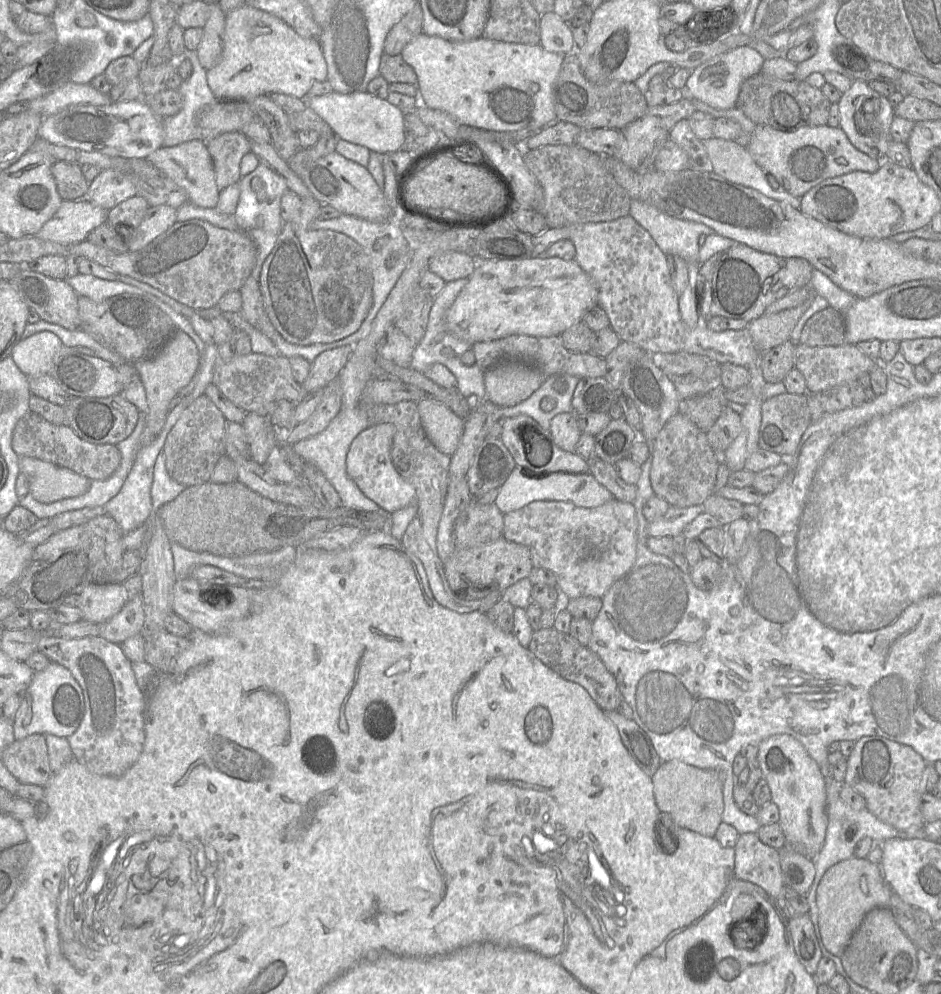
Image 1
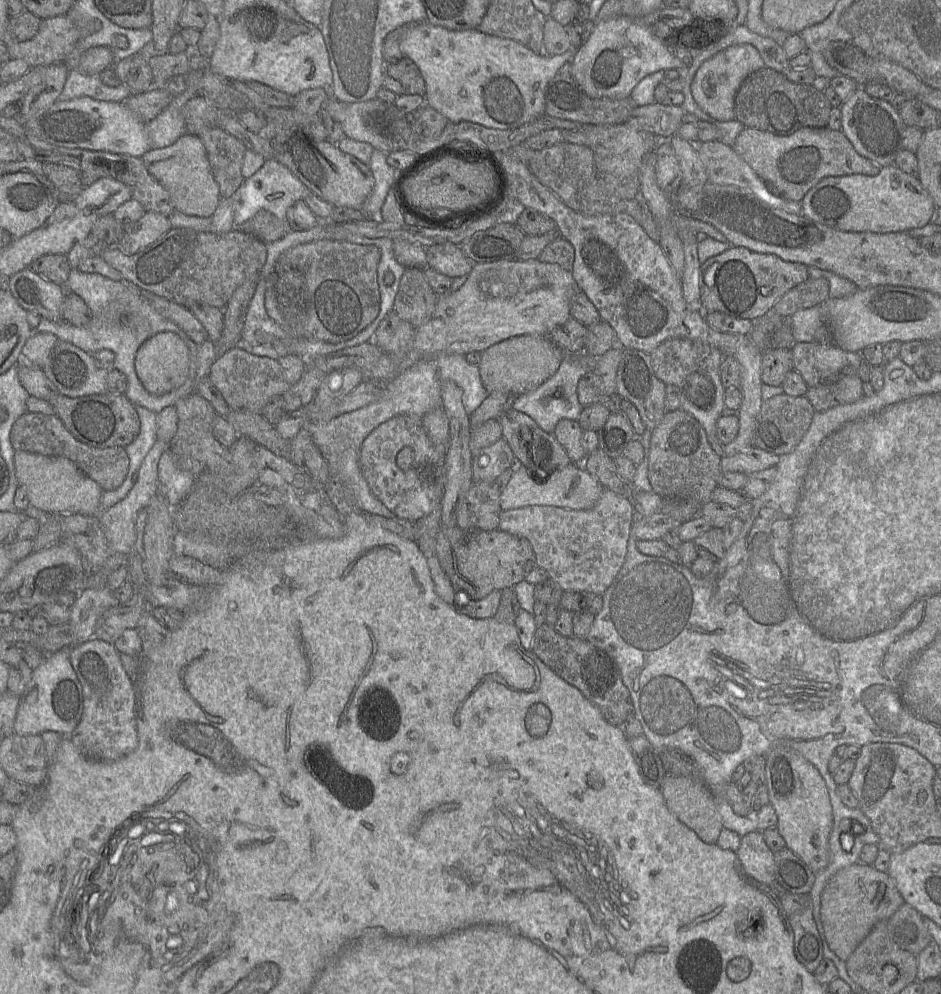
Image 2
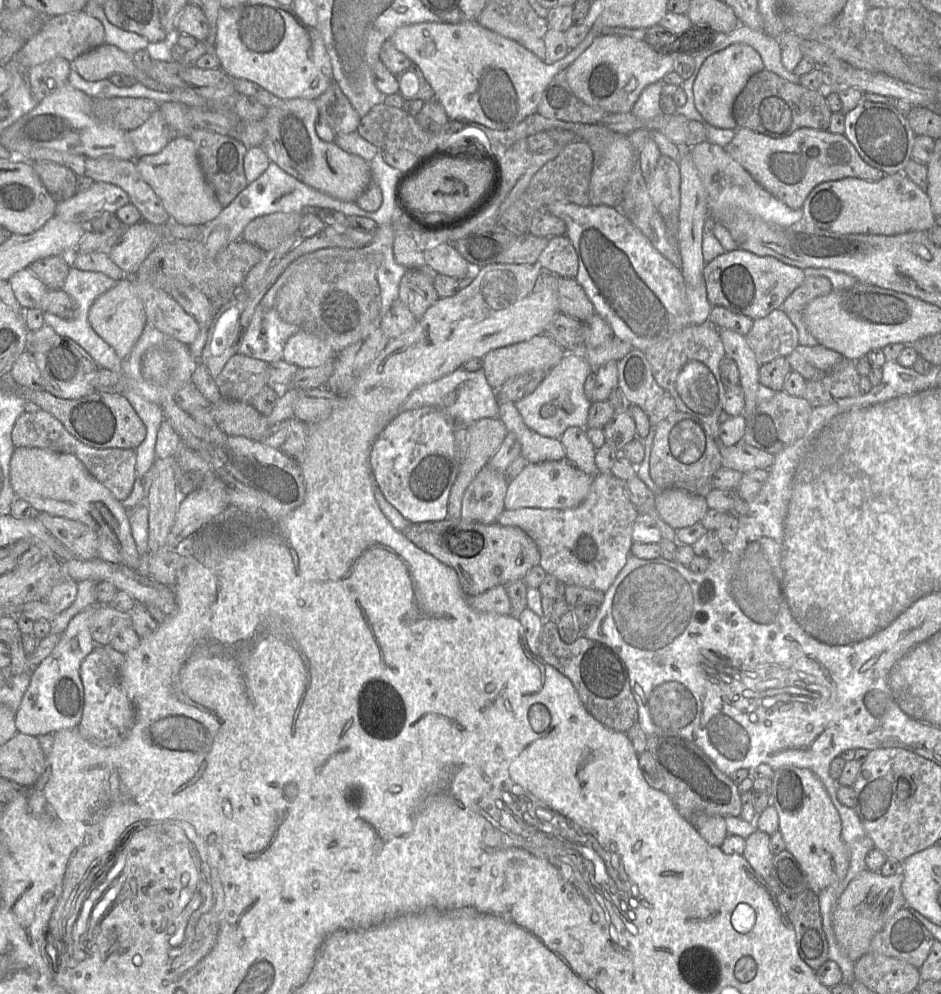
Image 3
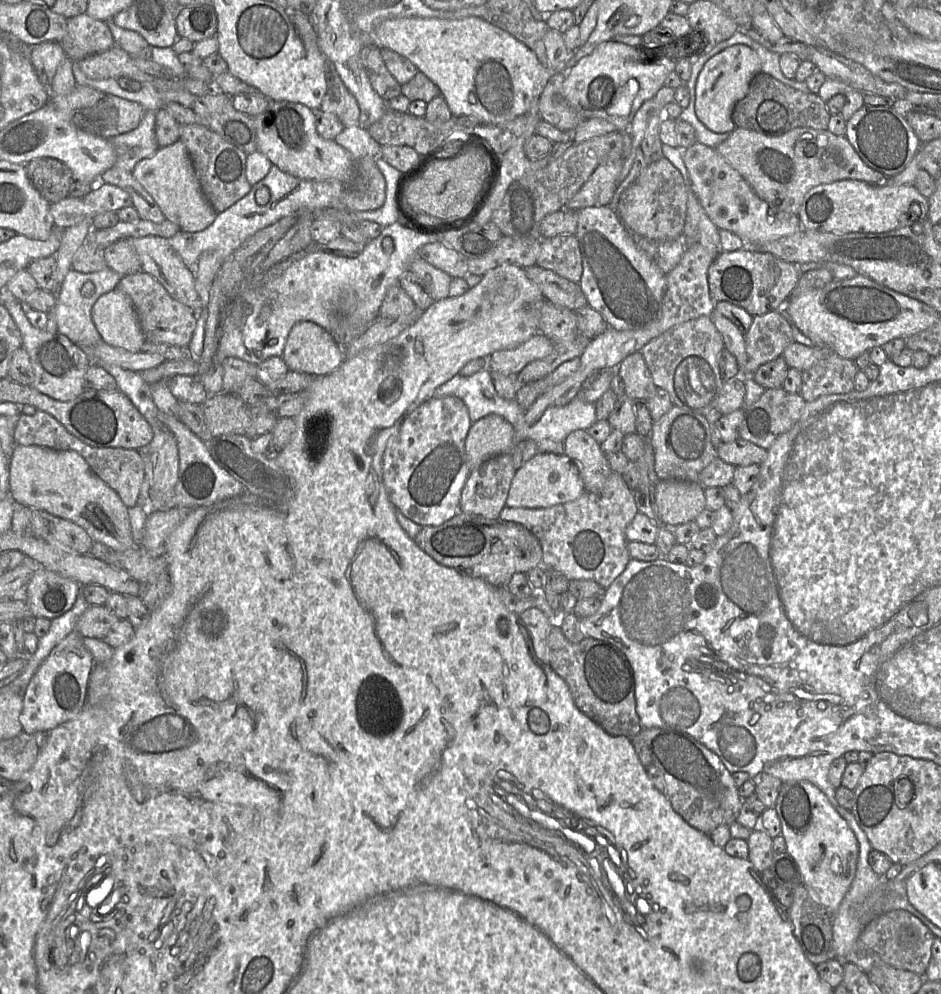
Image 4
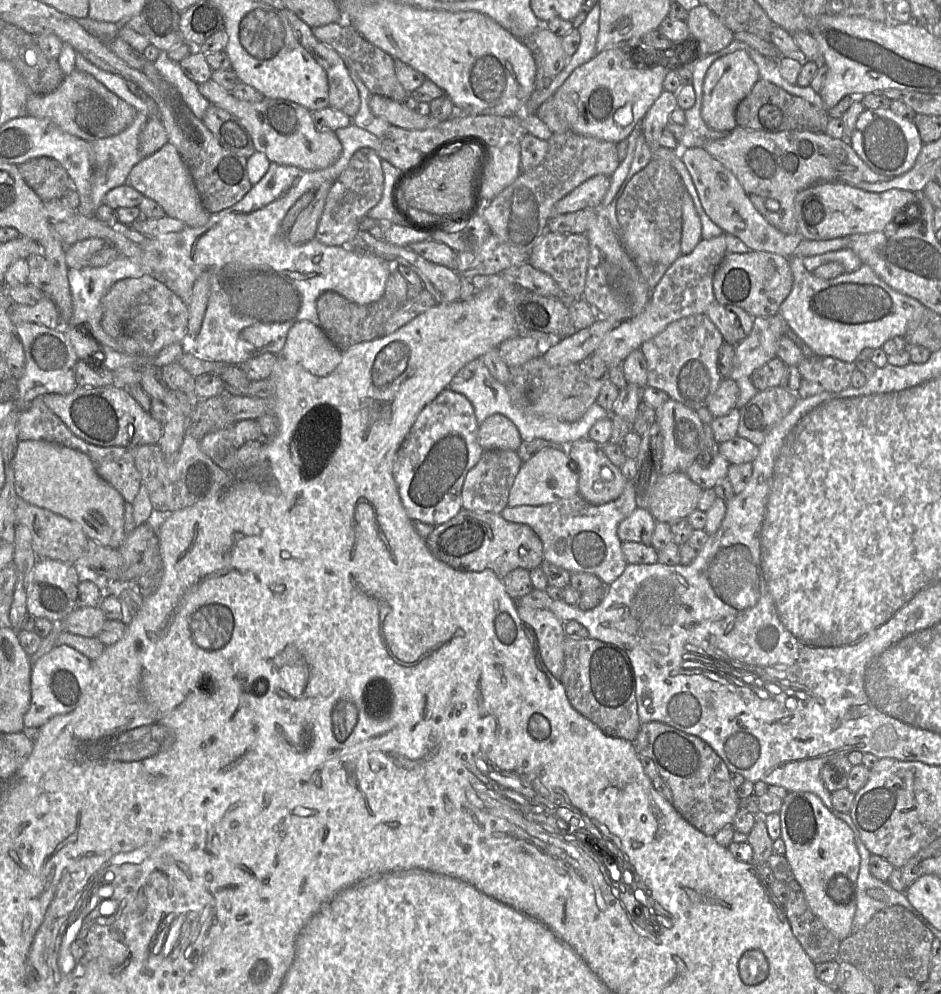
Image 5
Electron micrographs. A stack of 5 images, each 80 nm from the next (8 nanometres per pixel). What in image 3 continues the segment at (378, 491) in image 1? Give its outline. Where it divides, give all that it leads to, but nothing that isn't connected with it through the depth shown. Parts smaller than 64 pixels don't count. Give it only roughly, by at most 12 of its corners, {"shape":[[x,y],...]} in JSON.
{"shape":[[400,411],[369,463],[411,523],[443,520],[457,421]]}

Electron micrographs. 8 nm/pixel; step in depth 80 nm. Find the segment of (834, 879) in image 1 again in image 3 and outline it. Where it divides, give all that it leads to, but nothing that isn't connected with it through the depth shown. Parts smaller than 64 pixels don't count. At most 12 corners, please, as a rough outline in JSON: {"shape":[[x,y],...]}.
{"shape":[[866,869],[840,895],[832,925],[852,962],[905,906],[902,872]]}

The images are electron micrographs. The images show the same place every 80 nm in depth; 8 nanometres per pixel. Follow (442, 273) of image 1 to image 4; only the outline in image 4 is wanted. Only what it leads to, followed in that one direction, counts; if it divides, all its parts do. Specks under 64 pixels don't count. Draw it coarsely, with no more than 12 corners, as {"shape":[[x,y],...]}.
{"shape":[[439,241],[418,256],[452,278],[465,278],[467,259]]}

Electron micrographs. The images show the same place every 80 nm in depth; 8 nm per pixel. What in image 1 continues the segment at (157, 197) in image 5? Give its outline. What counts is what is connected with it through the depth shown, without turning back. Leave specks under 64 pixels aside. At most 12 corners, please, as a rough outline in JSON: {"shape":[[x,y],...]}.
{"shape":[[206,142],[161,146],[147,158],[188,201],[215,208]]}

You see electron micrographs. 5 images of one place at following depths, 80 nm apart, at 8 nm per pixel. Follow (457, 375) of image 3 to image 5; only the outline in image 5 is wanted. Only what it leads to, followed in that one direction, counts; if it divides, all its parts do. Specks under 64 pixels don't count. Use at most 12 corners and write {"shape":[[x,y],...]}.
{"shape":[[485,364],[470,379],[447,388],[470,401],[479,424],[487,413],[503,413],[516,428],[515,413],[506,385]]}

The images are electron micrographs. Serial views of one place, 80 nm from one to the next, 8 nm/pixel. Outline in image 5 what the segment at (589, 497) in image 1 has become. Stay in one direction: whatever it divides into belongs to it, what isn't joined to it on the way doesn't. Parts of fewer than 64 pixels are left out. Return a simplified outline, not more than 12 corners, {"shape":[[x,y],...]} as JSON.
{"shape":[[565,447],[523,462],[508,506],[540,506],[578,494]]}

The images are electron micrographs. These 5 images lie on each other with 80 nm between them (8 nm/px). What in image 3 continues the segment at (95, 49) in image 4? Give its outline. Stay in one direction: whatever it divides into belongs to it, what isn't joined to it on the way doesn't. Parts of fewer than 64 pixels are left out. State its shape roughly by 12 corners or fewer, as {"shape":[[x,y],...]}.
{"shape":[[82,10],[51,17],[15,57],[28,69],[72,63],[103,45],[102,22]]}

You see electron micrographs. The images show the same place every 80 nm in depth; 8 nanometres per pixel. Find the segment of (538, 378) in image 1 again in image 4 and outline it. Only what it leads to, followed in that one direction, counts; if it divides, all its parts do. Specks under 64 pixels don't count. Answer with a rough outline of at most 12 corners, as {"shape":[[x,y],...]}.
{"shape":[[541,333],[488,357],[488,370],[517,375],[550,355],[555,343]]}

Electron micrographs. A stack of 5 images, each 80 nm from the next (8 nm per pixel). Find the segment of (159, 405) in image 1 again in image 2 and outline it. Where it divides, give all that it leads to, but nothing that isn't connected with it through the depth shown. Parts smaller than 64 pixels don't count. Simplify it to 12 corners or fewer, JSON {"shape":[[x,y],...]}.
{"shape":[[174,332],[142,344],[135,370],[146,390],[184,383],[189,349]]}

